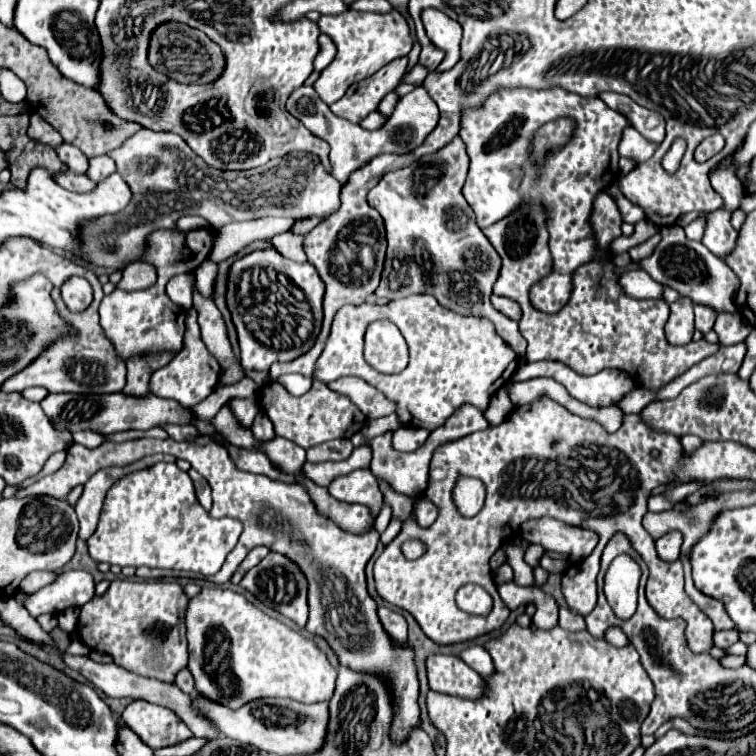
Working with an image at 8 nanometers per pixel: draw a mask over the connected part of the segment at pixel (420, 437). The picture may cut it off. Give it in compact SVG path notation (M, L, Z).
M401 426L393 434L393 446L400 452L413 452L427 440L427 436L429 436L429 430L425 428Z

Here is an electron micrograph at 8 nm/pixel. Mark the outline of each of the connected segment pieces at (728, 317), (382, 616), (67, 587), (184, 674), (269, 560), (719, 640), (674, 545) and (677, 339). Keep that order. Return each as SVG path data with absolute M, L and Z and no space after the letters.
M719 312L713 326L721 346L743 342L752 329L753 327L741 314L731 314L731 312Z
M381 606L381 608L379 608L379 620L381 620L383 628L385 628L397 642L407 640L407 622L405 622L403 614L393 612L393 610Z
M71 570L71 572L61 572L59 578L41 588L39 592L25 596L19 592L15 596L17 602L21 602L33 618L39 614L59 614L65 608L79 608L85 602L89 602L95 594L95 582L93 576L85 570Z
M183 668L183 670L177 674L175 684L177 684L185 694L193 694L193 692L195 692L195 680L193 680L193 674L189 672L189 668Z
M269 554L263 558L257 568L251 568L243 580L241 588L249 590L257 600L261 600L265 606L277 610L279 614L291 618L299 628L305 628L307 616L309 616L309 606L307 606L307 580L301 570L297 570L297 564L293 564L287 556L281 554Z
M733 628L733 630L725 630L725 632L715 632L713 640L715 640L715 646L719 646L719 648L729 648L729 646L733 646L735 642L739 642L739 630Z
M679 530L667 532L665 536L661 536L657 542L657 554L661 560L665 562L675 562L681 554L681 544L683 544L683 534Z
M681 296L677 302L671 304L671 316L665 326L667 340L671 344L687 344L693 340L695 320L693 320L693 302Z

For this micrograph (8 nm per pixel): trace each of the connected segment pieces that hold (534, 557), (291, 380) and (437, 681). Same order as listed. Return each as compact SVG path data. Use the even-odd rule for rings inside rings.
M533 544L533 546L529 546L529 548L525 550L525 562L527 562L531 568L537 568L537 566L539 566L539 560L543 558L543 554L545 554L545 550L543 550L541 546Z
M285 374L279 378L281 384L293 394L293 396L301 396L311 388L311 378L301 376L301 374Z
M429 656L427 674L429 686L435 692L461 698L479 698L487 692L485 680L457 656Z

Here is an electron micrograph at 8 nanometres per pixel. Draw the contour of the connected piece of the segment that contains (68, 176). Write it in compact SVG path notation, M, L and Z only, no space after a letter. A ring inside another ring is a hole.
M65 172L65 174L57 174L55 180L71 190L71 192L91 192L95 188L95 182L89 180L87 176L81 176L81 174L75 174L75 172Z

